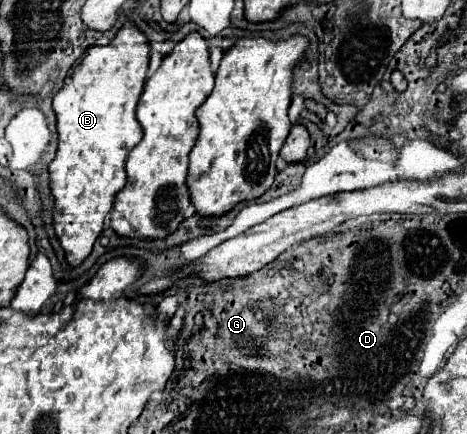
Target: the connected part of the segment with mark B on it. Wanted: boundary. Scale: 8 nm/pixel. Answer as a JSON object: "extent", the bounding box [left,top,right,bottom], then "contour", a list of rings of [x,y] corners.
{"extent":[50,22,150,266],"contour":[[[126,22],[108,46],[90,46],[76,62],[76,70],[66,76],[62,90],[54,96],[54,112],[58,118],[58,152],[50,164],[50,188],[56,200],[54,230],[66,250],[70,266],[78,266],[92,250],[102,232],[104,218],[112,210],[114,196],[126,184],[124,164],[128,152],[142,140],[142,128],[136,120],[136,102],[142,94],[150,60],[150,42],[146,34],[132,22]]]}

